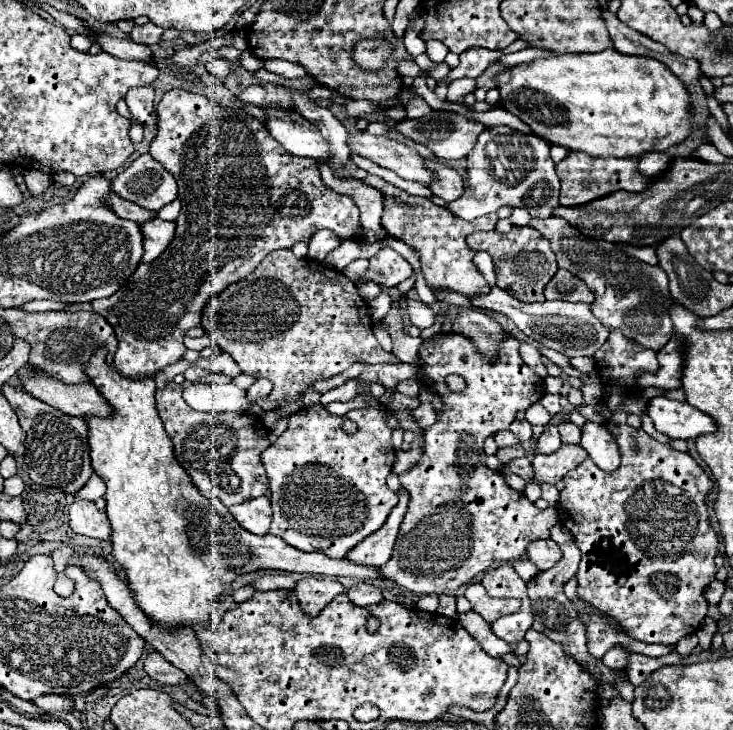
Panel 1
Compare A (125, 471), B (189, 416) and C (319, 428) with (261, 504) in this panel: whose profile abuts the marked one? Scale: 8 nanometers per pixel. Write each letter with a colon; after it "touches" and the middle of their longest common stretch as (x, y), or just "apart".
A: touches (243, 526)
B: touches (248, 500)
C: touches (272, 512)

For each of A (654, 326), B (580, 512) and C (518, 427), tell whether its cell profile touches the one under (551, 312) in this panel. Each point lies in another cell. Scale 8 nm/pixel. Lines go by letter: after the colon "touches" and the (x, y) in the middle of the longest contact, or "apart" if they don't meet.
A: touches (597, 318)
B: touches (603, 344)
C: apart

